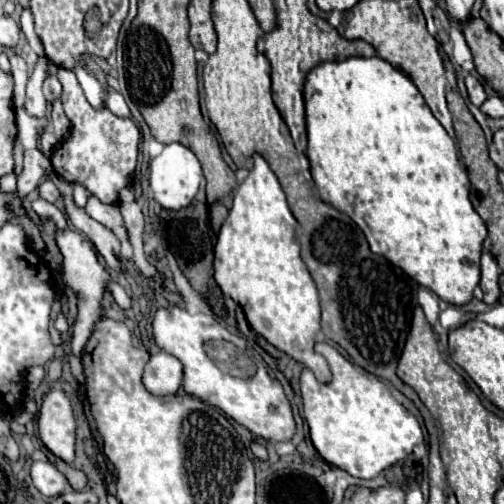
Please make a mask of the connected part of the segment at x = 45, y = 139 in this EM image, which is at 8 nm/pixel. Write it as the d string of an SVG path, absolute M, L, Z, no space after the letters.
M42 132L42 138L40 138L40 146L42 146L42 152L50 158L52 156L52 152L56 150L56 146L58 146L58 140L56 140L56 136L54 134L50 134L50 132Z

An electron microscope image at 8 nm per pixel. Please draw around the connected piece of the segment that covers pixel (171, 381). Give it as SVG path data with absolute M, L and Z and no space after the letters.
M156 352L150 356L150 362L146 364L142 382L148 388L148 392L156 396L176 394L182 386L182 372L184 370L178 358L174 358L168 352Z

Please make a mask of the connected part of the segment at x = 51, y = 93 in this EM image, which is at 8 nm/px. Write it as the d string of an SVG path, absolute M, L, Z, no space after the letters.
M48 62L48 66L50 66L50 78L44 82L44 96L46 96L46 102L56 102L56 100L60 100L60 96L62 96L62 86L60 86L60 82L58 82L58 78L56 78L56 72L58 72L58 66L54 66L52 62Z

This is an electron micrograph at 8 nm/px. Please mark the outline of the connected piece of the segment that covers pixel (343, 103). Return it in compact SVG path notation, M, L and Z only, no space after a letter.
M356 56L356 58L348 58L344 62L322 62L314 70L310 70L310 74L306 76L304 102L306 102L306 126L308 126L306 156L310 160L312 178L316 182L320 198L326 204L332 204L336 210L348 214L356 222L374 254L384 256L388 262L398 266L406 276L416 280L420 286L432 290L444 302L448 302L452 306L468 304L474 298L474 294L472 294L474 288L480 282L480 254L482 254L482 242L486 238L486 224L482 222L482 218L478 216L474 206L470 204L470 198L468 198L470 182L468 182L468 176L466 176L464 168L460 166L458 150L456 150L454 140L448 136L448 132L442 128L442 124L432 116L430 108L426 106L422 94L412 84L412 80L402 70L394 68L392 64L382 60L380 56L372 56L372 58Z

